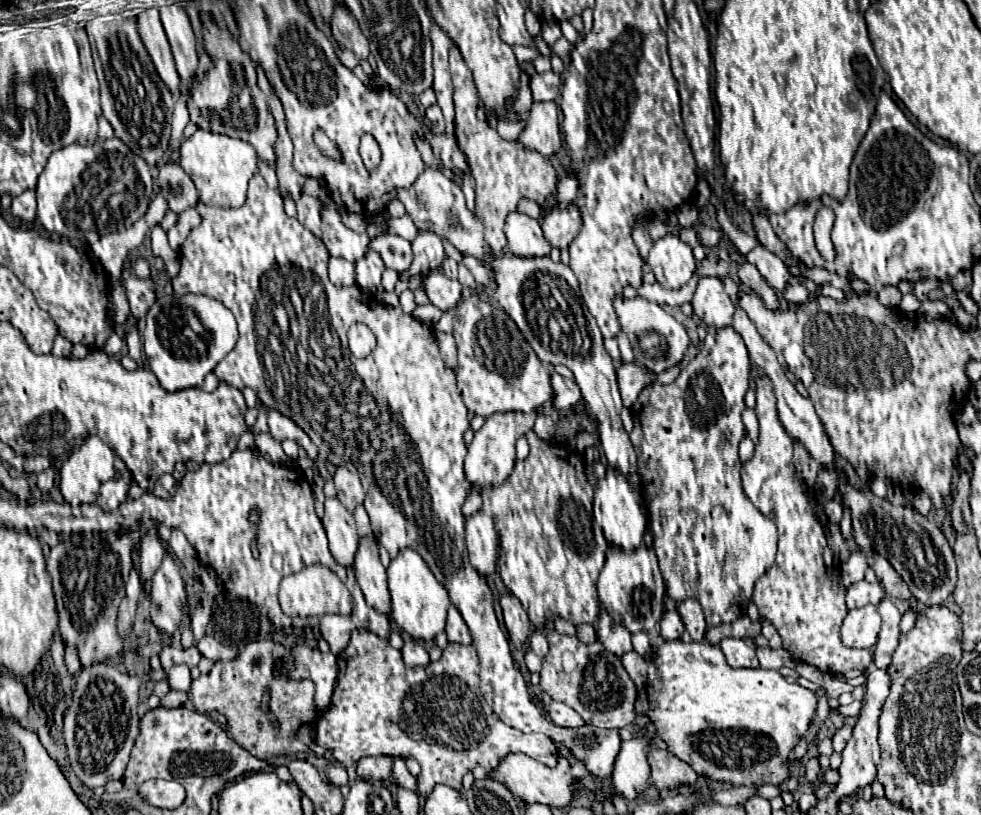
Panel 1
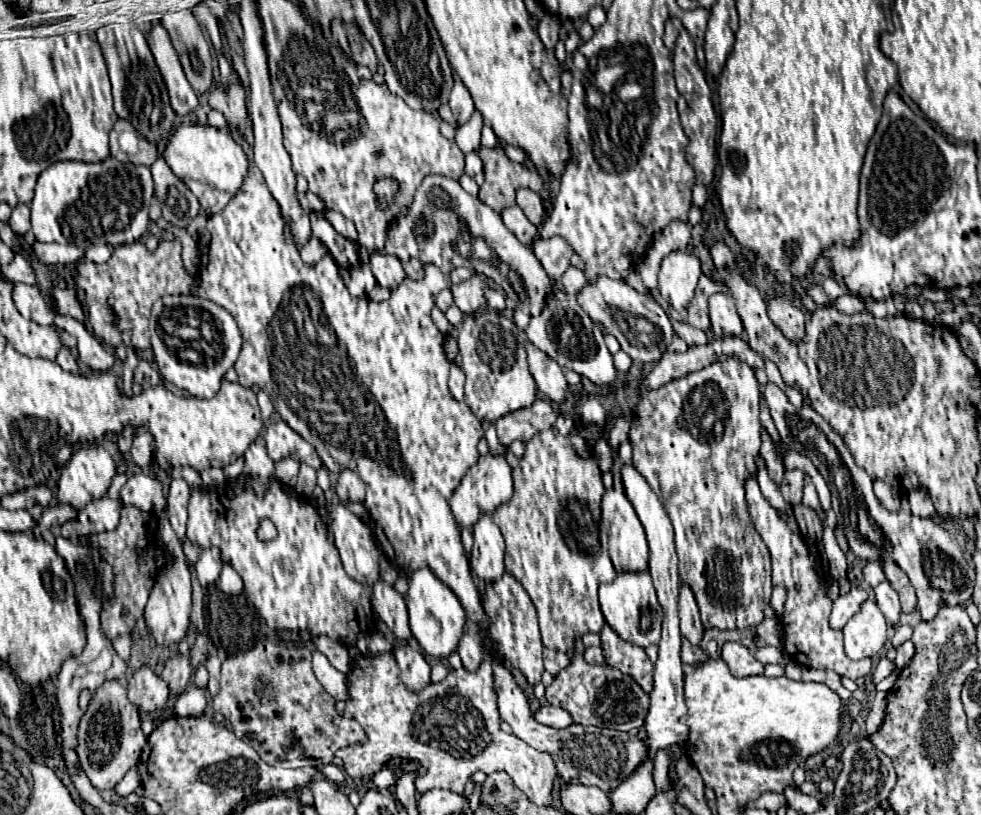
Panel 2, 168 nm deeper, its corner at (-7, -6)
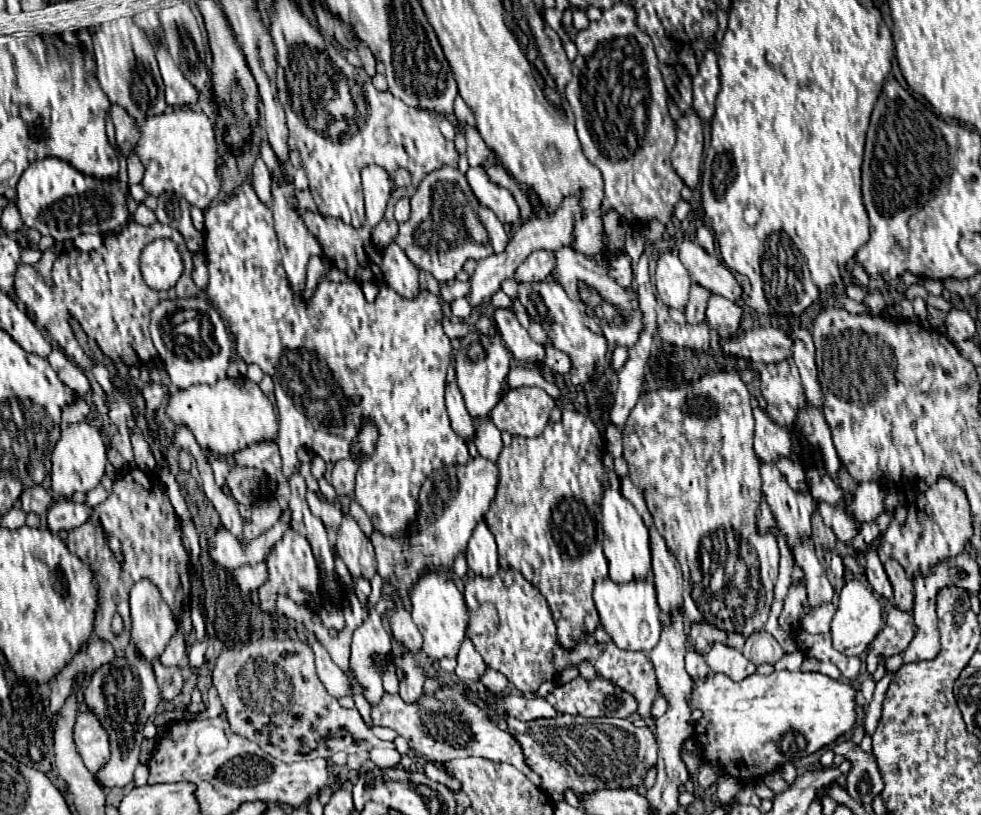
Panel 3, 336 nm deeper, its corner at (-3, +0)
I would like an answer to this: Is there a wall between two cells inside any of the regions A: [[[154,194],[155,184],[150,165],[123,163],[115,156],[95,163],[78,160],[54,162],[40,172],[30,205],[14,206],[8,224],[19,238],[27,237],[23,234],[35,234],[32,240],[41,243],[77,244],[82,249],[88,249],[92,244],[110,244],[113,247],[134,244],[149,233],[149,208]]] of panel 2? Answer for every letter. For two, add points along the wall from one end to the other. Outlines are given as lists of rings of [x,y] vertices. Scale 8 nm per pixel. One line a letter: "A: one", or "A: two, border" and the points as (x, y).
A: two, border (30, 205), (30, 219), (31, 233)

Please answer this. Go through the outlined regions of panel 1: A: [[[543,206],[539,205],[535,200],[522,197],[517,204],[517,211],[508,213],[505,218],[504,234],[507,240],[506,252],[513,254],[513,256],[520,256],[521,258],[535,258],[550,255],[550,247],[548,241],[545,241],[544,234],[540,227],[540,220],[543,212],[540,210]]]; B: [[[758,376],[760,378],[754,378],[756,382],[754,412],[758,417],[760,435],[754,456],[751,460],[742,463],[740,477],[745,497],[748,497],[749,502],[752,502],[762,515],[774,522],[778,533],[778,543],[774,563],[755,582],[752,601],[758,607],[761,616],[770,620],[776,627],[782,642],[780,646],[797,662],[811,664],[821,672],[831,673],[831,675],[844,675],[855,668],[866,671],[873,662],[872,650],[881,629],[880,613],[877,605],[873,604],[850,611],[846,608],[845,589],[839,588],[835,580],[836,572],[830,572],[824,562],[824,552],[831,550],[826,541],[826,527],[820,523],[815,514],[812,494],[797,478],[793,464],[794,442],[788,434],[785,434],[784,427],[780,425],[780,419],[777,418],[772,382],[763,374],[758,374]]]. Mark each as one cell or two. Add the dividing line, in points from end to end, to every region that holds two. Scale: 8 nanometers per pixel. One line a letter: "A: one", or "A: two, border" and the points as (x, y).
A: two, border (516, 211), (528, 215), (539, 220)
B: two, border (848, 610), (840, 624), (840, 641), (847, 647), (869, 648), (871, 650)

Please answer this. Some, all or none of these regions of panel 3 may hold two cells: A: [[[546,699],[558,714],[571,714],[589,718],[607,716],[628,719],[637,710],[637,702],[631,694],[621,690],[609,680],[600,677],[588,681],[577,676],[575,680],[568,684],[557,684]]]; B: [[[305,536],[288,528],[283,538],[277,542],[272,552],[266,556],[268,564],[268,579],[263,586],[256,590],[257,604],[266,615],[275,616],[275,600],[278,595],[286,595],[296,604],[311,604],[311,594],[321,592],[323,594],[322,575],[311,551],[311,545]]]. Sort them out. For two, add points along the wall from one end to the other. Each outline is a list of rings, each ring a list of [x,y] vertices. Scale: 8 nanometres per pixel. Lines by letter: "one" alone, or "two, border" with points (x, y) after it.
A: one
B: one

